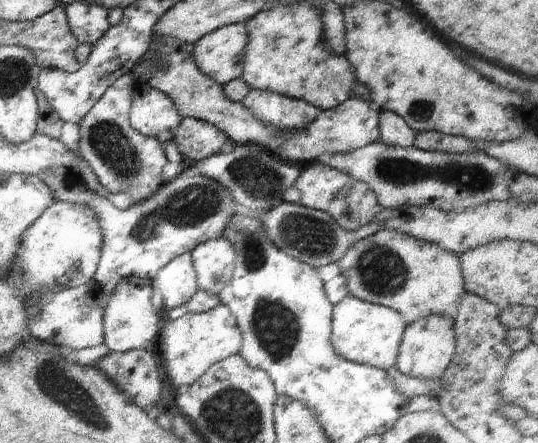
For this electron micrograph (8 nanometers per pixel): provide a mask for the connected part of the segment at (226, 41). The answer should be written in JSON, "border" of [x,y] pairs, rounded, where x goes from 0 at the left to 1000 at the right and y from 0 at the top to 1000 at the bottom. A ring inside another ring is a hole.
{"border":[[[450,52],[403,63],[359,97],[361,144],[407,192],[420,190],[450,167],[457,97],[459,72]]]}

